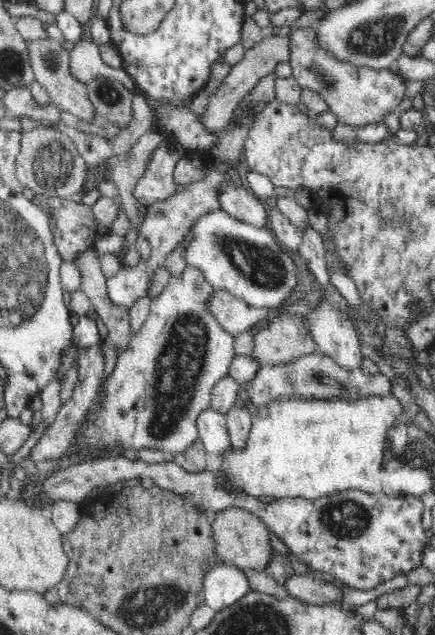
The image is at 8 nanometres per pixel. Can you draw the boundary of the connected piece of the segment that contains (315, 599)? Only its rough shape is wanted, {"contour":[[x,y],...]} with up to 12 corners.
{"contour":[[309,574],[284,581],[290,596],[312,605],[342,602],[342,590]]}

